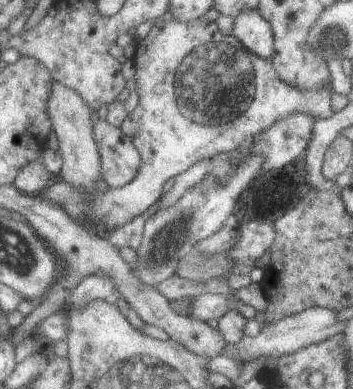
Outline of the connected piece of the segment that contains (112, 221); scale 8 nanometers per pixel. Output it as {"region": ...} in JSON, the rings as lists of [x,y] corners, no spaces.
{"region":[[[203,16],[189,21],[177,22],[170,19],[166,22],[160,18],[153,19],[153,25],[142,39],[136,39],[134,62],[135,91],[137,104],[122,120],[120,130],[131,137],[135,150],[139,152],[141,162],[137,174],[125,186],[110,190],[108,187],[95,192],[81,192],[65,184],[63,180],[52,179],[47,188],[39,194],[43,200],[49,200],[65,210],[65,214],[81,227],[81,220],[93,220],[97,226],[105,226],[106,230],[128,224],[149,208],[161,196],[161,186],[168,178],[191,168],[201,158],[212,158],[217,152],[233,150],[251,135],[261,134],[267,126],[283,120],[291,114],[305,114],[329,118],[333,111],[329,105],[332,87],[329,82],[323,84],[317,92],[297,90],[283,80],[271,66],[270,60],[263,60],[251,50],[247,50],[231,34],[224,34],[217,26],[217,20],[206,20]]]}

